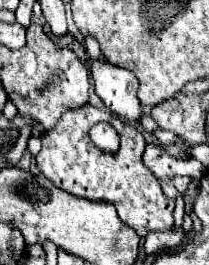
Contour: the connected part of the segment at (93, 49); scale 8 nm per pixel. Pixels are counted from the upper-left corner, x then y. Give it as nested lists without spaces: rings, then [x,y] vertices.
[[[85,36],[85,46],[91,59],[105,59],[100,50],[99,43],[92,36]]]

